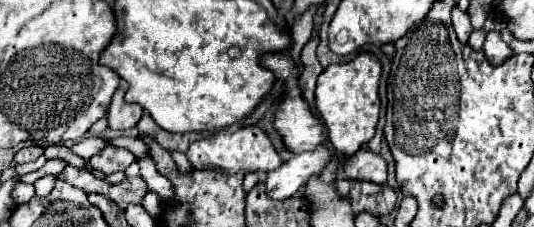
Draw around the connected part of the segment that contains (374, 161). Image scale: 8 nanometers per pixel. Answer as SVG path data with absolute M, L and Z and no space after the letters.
M359 150L355 156L347 158L345 166L345 178L351 180L367 180L373 184L385 184L387 182L387 162L381 154L371 150Z

